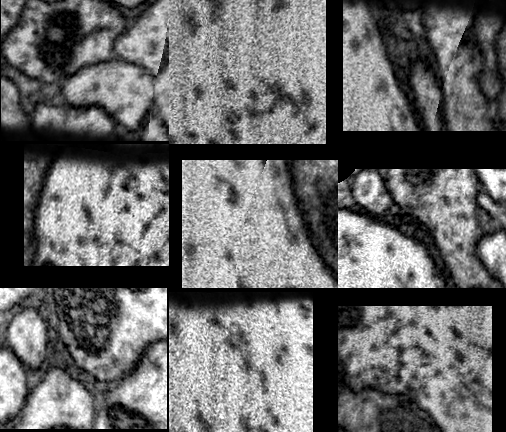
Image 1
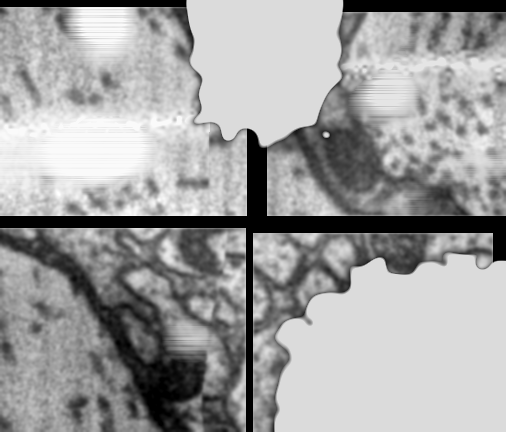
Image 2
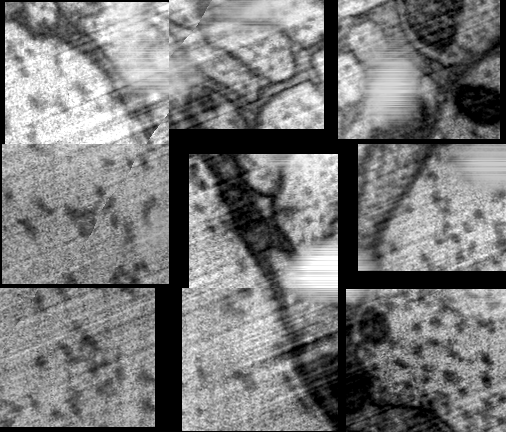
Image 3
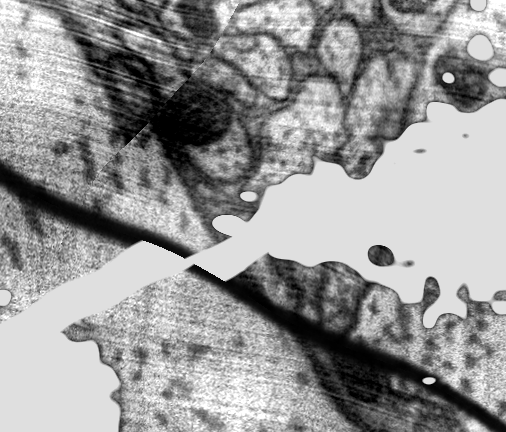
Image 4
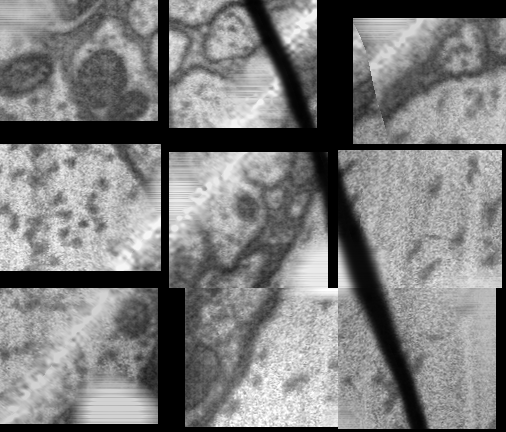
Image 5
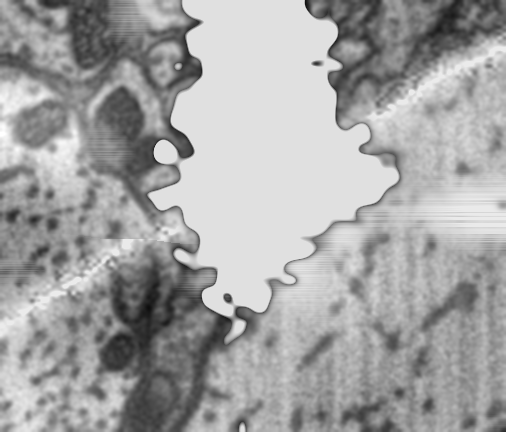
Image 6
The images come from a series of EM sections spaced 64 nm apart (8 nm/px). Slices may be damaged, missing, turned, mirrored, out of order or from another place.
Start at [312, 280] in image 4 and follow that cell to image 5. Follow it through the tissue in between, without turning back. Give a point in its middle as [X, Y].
[191, 241]

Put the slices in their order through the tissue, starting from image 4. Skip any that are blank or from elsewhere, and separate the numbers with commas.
4, 2, 1, 3, 5, 6

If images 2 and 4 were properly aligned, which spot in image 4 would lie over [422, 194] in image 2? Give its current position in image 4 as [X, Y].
[428, 417]

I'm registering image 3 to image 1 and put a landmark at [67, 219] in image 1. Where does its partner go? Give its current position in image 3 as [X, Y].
[401, 256]

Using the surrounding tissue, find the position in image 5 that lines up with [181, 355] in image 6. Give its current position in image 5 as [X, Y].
[227, 326]

